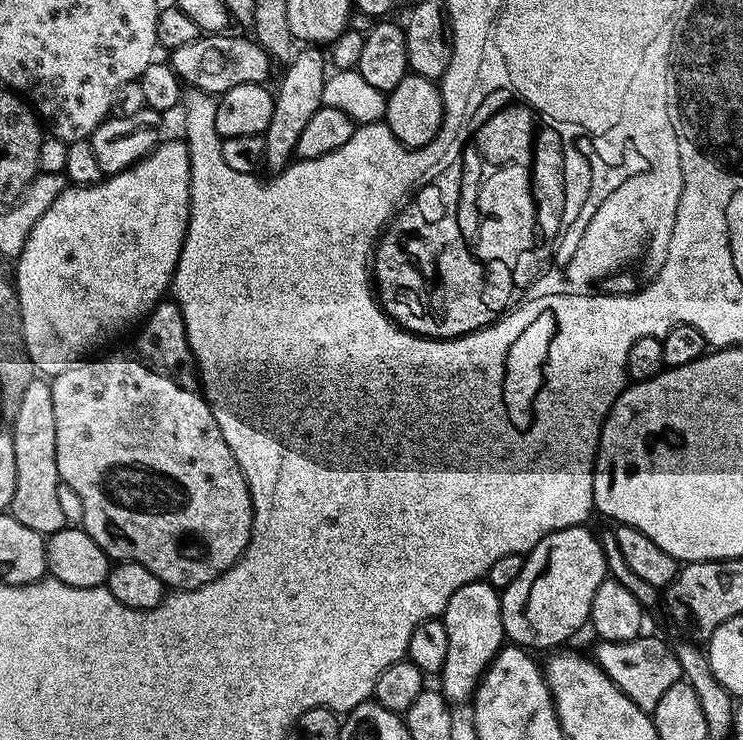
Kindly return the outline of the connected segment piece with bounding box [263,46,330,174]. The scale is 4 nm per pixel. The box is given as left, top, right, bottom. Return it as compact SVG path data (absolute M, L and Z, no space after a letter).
M304 46L300 52L297 51L292 59L287 61L284 77L280 80L280 85L275 85L274 114L270 114L270 126L266 126L264 131L264 163L265 169L269 168L269 173L275 174L284 171L289 164L293 163L298 138L302 135L302 129L310 123L313 114L318 114L318 110L324 107L322 102L322 86L330 75L329 65L319 47Z

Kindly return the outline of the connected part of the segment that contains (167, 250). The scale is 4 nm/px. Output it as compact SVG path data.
M183 139L167 140L157 144L149 156L144 156L137 164L118 174L108 176L96 184L65 188L62 194L58 194L58 198L54 198L54 206L50 206L50 210L46 210L46 214L42 214L42 218L34 222L34 230L30 230L30 238L26 238L26 246L22 246L14 264L14 283L16 296L20 299L20 321L24 327L24 345L28 351L28 357L32 360L32 367L37 373L51 378L69 368L71 364L75 364L77 360L83 360L89 354L95 353L97 351L95 348L99 344L114 339L119 332L126 331L131 324L139 325L144 317L165 299L166 293L171 289L172 275L176 272L180 251L188 233L188 211L192 205L192 199L190 198L190 154L186 150Z

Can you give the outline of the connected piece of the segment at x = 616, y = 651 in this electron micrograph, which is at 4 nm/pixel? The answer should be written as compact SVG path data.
M641 634L626 642L600 640L597 645L594 659L598 667L608 675L610 682L614 682L614 686L618 686L618 690L622 690L622 694L626 694L626 698L630 698L630 702L634 702L634 706L638 706L643 712L650 714L654 711L658 701L662 699L662 694L666 694L670 686L681 683L680 663L673 645L668 645L656 636Z

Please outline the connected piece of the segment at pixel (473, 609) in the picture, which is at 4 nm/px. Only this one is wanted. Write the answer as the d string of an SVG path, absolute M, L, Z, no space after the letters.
M483 579L454 590L450 602L446 602L446 610L442 617L446 626L446 662L438 674L438 688L444 693L445 700L471 701L473 692L484 677L484 671L501 648L505 647L500 598L501 593L498 589L488 583L487 579Z

